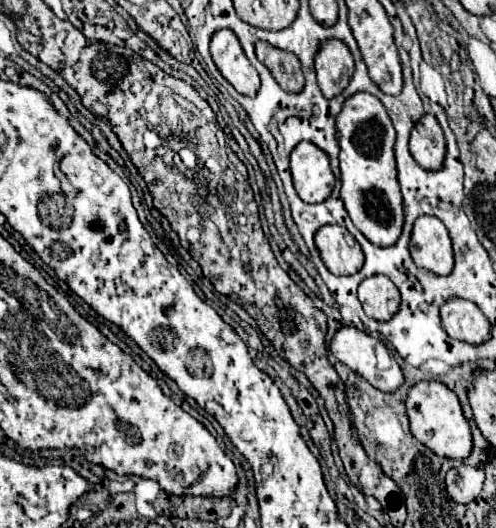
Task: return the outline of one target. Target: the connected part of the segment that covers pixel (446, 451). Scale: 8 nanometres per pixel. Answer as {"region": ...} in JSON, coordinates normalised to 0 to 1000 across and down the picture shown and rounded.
{"region":[[[885,722],[837,725],[825,737],[817,771],[821,771],[821,790],[833,828],[853,843],[861,843],[873,858],[881,858],[885,866],[913,866],[913,869],[938,869],[950,858],[954,835],[950,835],[946,801],[933,790],[921,748],[901,729]]]}

